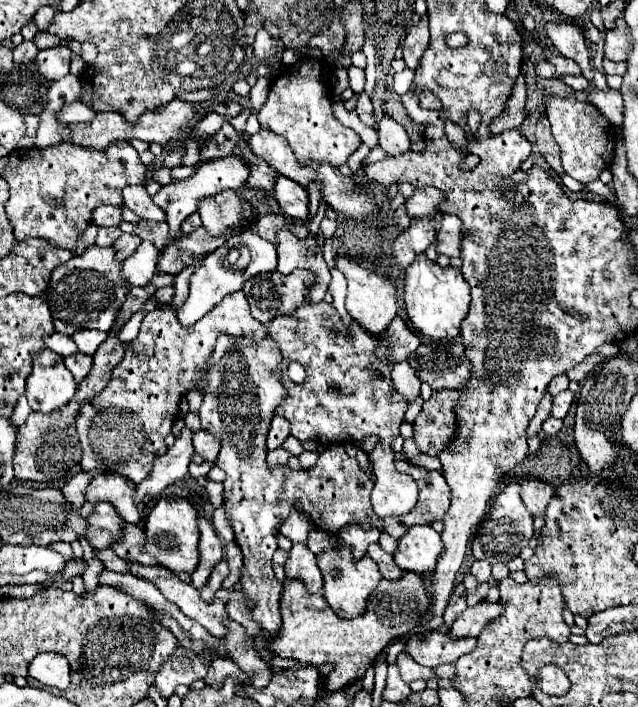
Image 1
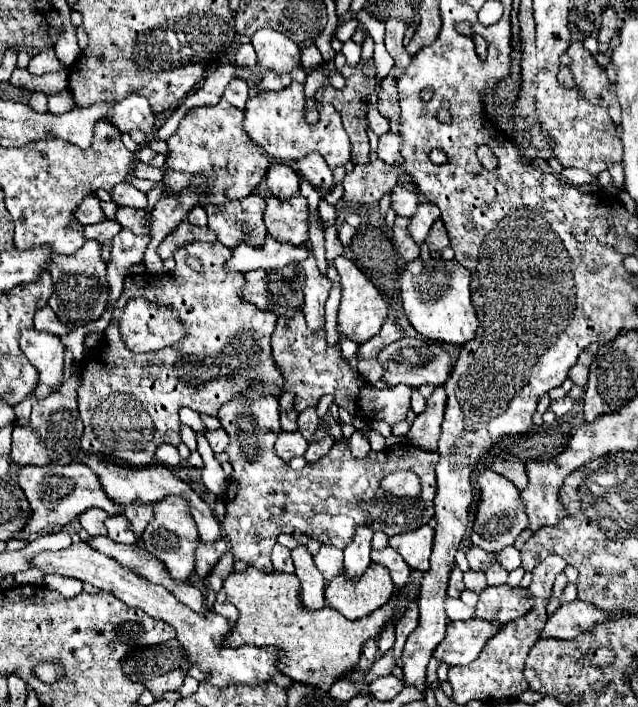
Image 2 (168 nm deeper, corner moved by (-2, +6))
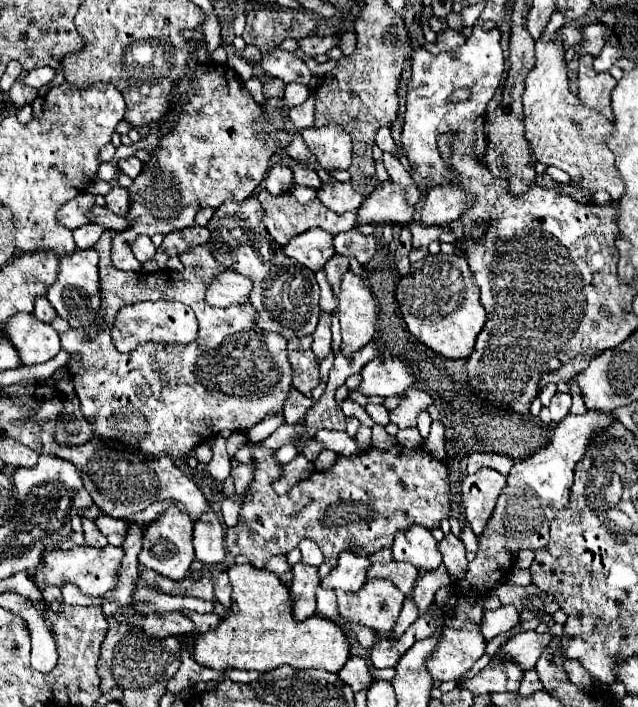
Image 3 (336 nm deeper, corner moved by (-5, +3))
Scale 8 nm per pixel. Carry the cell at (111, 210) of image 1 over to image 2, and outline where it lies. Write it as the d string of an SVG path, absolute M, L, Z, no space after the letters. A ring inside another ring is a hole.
M95 195L85 197L85 201L81 201L81 205L77 205L77 209L73 211L73 217L77 217L77 221L81 221L81 225L93 225L93 223L101 223L105 219L99 199Z

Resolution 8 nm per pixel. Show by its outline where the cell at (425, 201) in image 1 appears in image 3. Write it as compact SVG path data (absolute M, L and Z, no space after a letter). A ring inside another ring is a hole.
M384 182L360 206L356 224L408 224L414 220L414 208L404 198L404 188L394 182Z

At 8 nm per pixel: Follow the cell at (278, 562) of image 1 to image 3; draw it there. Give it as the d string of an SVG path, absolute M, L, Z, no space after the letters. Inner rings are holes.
M282 554L272 556L272 560L268 560L268 564L266 564L266 570L280 576L280 580L286 580L286 584L292 582L292 568L290 568L286 556L282 556Z

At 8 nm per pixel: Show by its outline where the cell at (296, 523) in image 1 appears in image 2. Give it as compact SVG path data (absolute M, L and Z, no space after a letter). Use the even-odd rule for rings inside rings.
M293 533L293 537L299 541L299 545L305 545L305 549L307 549L311 555L317 555L317 551L319 551L319 547L321 547L321 543L319 543L317 539L307 537L307 535L303 535L303 533Z

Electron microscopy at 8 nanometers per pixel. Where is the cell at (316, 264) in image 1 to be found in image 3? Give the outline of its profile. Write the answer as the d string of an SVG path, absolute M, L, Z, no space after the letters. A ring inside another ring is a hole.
M320 312L320 320L318 320L318 326L314 330L314 342L312 342L312 350L316 352L318 360L326 358L328 352L330 352L330 344L332 344L332 336L330 336L330 318L332 314L328 312Z

